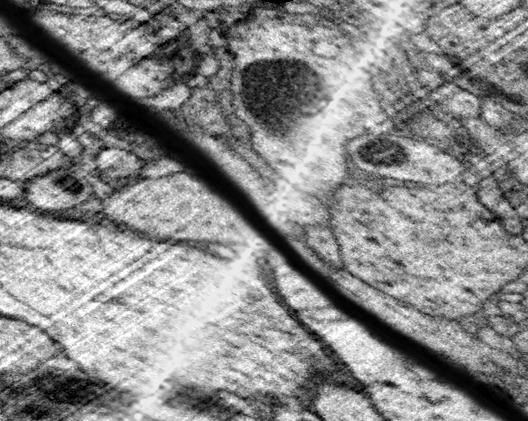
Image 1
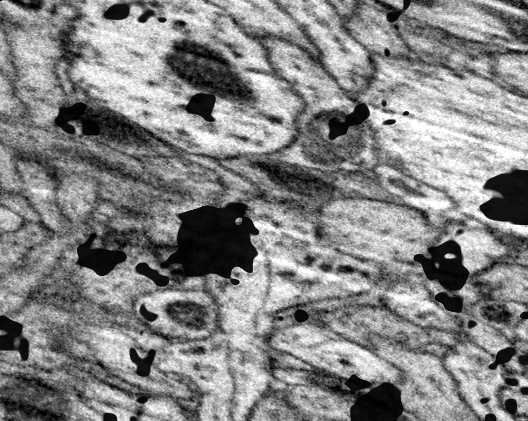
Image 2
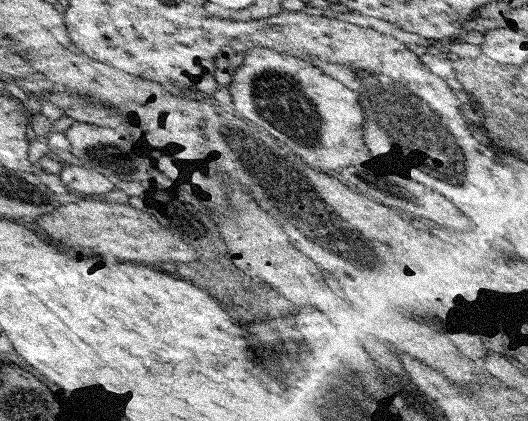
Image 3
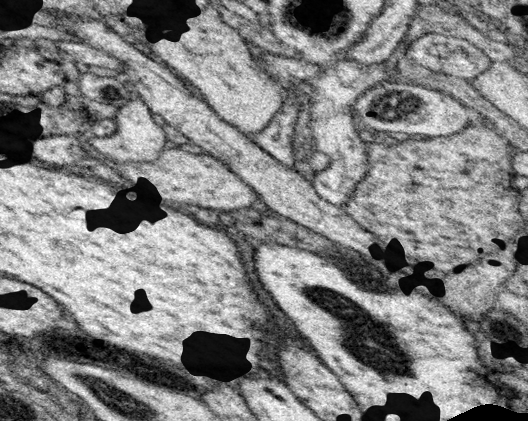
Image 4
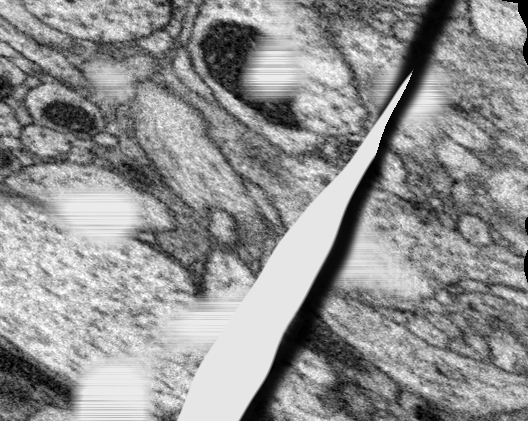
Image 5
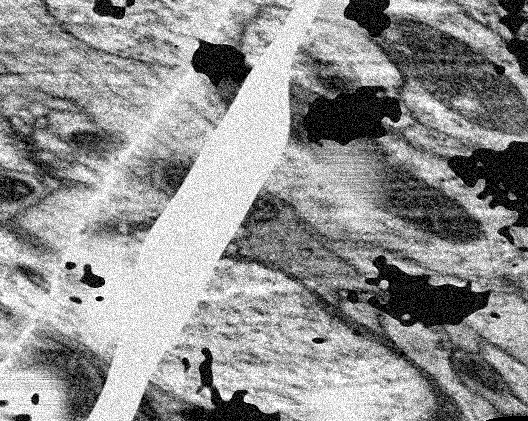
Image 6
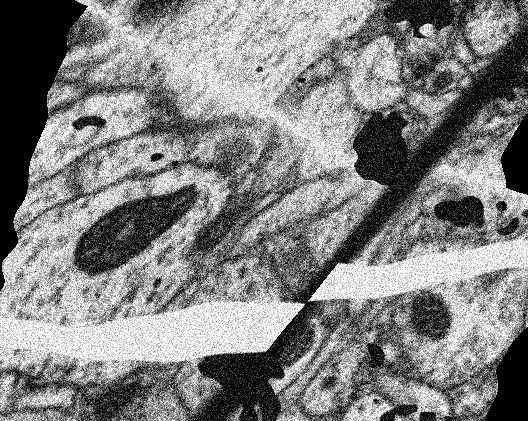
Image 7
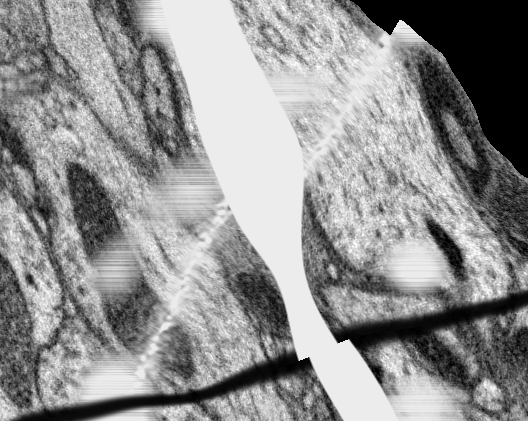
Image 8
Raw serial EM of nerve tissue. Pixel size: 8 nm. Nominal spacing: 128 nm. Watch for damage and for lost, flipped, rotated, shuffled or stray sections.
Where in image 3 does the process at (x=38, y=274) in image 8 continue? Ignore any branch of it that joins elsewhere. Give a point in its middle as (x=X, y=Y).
(x=414, y=126)

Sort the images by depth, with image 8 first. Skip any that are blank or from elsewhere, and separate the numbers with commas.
8, 6, 3, 5, 1, 4, 7, 2

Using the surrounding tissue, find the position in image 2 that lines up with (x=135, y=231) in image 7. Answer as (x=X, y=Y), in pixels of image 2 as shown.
(x=210, y=82)

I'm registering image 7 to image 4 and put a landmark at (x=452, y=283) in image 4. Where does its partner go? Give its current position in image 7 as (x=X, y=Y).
(x=156, y=383)

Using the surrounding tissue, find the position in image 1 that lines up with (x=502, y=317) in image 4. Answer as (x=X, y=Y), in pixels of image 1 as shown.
(x=480, y=363)

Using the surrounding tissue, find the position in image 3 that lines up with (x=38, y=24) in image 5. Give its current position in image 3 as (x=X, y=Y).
(x=70, y=53)

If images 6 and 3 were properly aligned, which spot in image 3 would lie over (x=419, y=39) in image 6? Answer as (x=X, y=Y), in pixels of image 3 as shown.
(x=383, y=87)

